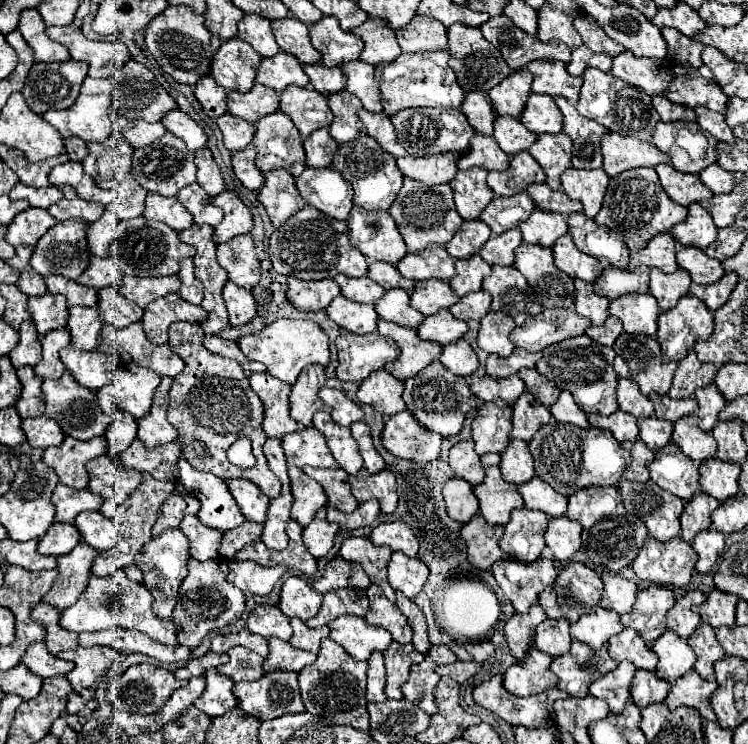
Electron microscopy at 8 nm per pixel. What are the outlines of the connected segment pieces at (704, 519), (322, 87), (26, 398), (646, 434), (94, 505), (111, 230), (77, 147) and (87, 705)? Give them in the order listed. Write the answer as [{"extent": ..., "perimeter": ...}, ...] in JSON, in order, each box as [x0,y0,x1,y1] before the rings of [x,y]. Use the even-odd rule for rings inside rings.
[{"extent":[680,493,718,543],"perimeter":[[[696,493],[684,507],[682,511],[682,517],[680,517],[680,523],[682,523],[682,539],[692,543],[692,539],[700,533],[700,531],[706,531],[712,521],[710,521],[710,515],[712,511],[718,507],[718,499],[706,495],[706,493]]]},{"extent":[304,65,346,95],"perimeter":[[[304,65],[306,75],[310,77],[310,85],[322,93],[322,95],[334,95],[338,91],[344,91],[346,87],[346,77],[344,73],[340,73],[338,67],[334,69],[326,69],[324,65]]]},{"extent":[16,367,44,419],"perimeter":[[[32,367],[18,369],[18,379],[22,383],[22,395],[16,401],[16,411],[22,419],[44,415],[44,397],[42,397],[42,379],[34,373]]]},{"extent":[638,417,672,453],"perimeter":[[[656,417],[640,419],[638,429],[640,429],[640,439],[654,453],[670,443],[670,437],[672,437],[672,423],[670,421],[662,421],[662,419],[656,419]]]},{"extent":[52,483,102,523],"perimeter":[[[58,483],[52,493],[52,505],[56,507],[56,521],[74,523],[74,517],[82,511],[98,511],[102,505],[102,497],[92,491],[76,491],[68,485]]]},{"extent":[86,203,130,257],"perimeter":[[[110,203],[106,206],[102,217],[100,217],[98,221],[88,223],[88,227],[86,227],[86,239],[88,239],[88,249],[90,249],[92,255],[96,255],[96,257],[106,257],[106,255],[108,255],[110,243],[120,239],[120,237],[124,235],[124,231],[126,231],[126,225],[122,225],[122,221],[130,220],[121,220],[120,217],[118,217],[118,213],[114,213],[114,205]]]},{"extent":[64,137,86,161],"perimeter":[[[68,137],[64,139],[64,147],[66,147],[66,155],[70,161],[82,161],[86,157],[86,143],[78,137]]]},{"extent":[66,693,98,713],"perimeter":[[[70,693],[68,695],[68,705],[66,705],[66,709],[68,709],[68,713],[90,713],[90,711],[94,711],[98,706],[98,702],[94,701],[94,699],[90,699],[90,701],[86,701],[84,697],[80,697],[78,693]]]}]

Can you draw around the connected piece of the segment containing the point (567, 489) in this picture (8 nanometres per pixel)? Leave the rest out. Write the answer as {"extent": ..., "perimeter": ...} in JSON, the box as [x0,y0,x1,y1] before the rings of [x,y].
{"extent":[530,419,632,497],"perimeter":[[[554,419],[538,429],[534,439],[530,441],[530,453],[534,457],[536,475],[564,497],[570,497],[570,493],[594,485],[616,485],[632,461],[630,453],[620,447],[610,431],[600,431],[592,427],[578,429],[576,425],[560,423]]]}

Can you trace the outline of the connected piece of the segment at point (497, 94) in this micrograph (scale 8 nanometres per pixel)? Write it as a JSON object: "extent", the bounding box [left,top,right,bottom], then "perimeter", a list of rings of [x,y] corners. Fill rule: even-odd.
{"extent":[490,69,530,119],"perimeter":[[[518,69],[506,77],[506,81],[498,83],[494,89],[490,89],[490,99],[494,103],[494,111],[498,115],[510,115],[514,119],[520,119],[526,101],[530,97],[530,71]]]}

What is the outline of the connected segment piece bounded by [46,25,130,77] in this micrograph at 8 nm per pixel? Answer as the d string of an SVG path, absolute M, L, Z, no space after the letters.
M46 27L46 35L56 43L62 43L72 59L86 61L90 65L88 77L110 77L114 69L122 67L130 59L130 51L120 41L90 41L78 27Z

